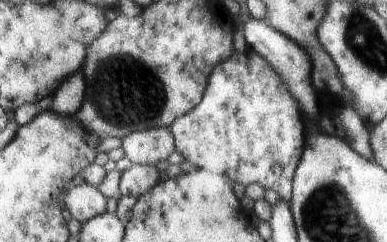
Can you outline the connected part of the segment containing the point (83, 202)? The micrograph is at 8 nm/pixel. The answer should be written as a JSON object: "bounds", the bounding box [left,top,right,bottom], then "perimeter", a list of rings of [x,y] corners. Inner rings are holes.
{"bounds":[64,180,106,223],"perimeter":[[[79,180],[64,196],[68,210],[79,222],[84,223],[106,211],[105,195],[93,185]]]}

